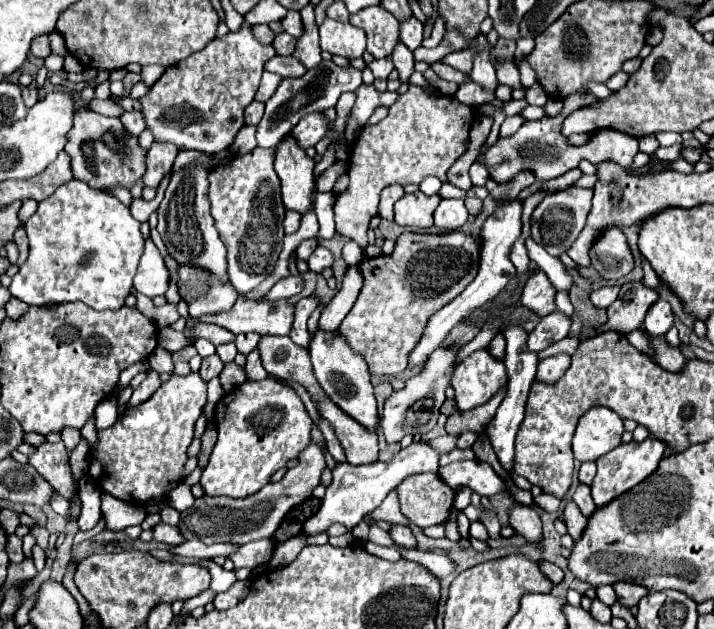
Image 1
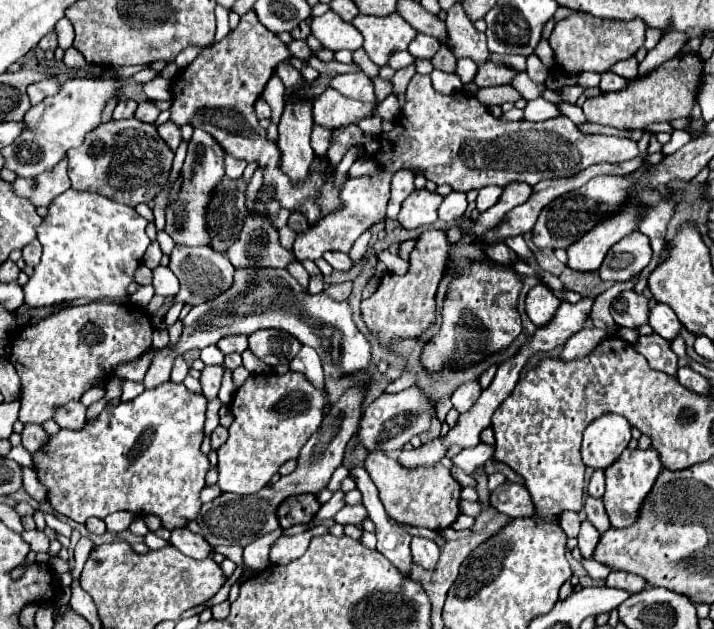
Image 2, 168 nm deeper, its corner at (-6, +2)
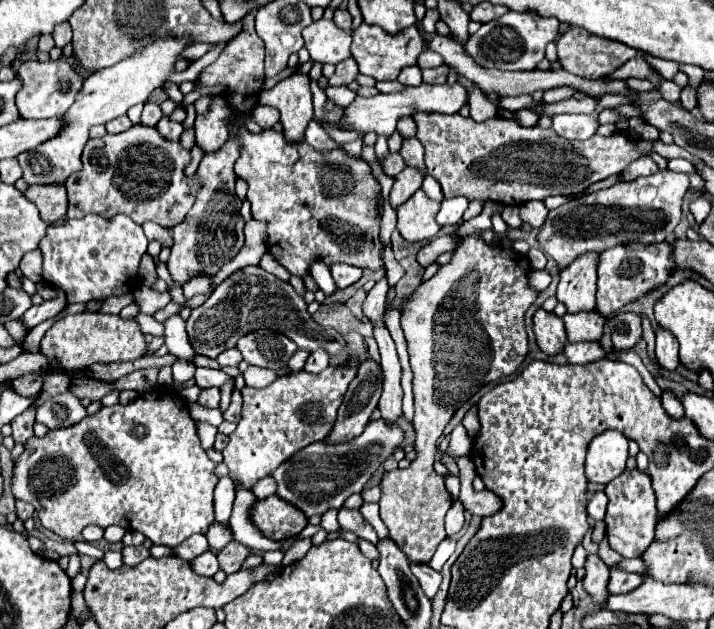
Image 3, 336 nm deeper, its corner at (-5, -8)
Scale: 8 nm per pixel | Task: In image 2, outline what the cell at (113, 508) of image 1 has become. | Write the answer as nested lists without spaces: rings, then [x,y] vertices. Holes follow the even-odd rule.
[[[114,512],[114,514],[110,514],[110,516],[104,518],[108,532],[128,530],[128,526],[130,526],[132,520],[134,520],[134,514],[130,514],[130,512]]]

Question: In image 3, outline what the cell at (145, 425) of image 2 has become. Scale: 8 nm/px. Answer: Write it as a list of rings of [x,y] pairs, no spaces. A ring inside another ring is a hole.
[[[157,388],[141,394],[127,406],[105,406],[97,414],[85,416],[75,426],[49,430],[43,438],[33,436],[15,464],[13,494],[17,500],[33,504],[41,524],[67,540],[81,536],[83,528],[89,524],[99,528],[117,524],[127,530],[143,532],[153,544],[175,548],[191,534],[205,534],[207,526],[215,520],[215,466],[217,464],[213,464],[201,448],[197,424],[189,416],[181,394],[173,388]]]

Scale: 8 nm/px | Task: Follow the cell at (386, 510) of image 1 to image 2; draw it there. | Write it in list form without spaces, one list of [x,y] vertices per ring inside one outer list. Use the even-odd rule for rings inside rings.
[[[344,506],[340,512],[336,512],[334,520],[338,524],[356,524],[360,526],[360,522],[366,518],[366,508],[360,506]]]

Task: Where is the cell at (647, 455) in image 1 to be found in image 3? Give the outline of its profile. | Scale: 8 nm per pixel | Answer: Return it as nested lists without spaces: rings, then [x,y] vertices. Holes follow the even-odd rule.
[[[637,468],[625,470],[621,476],[617,476],[605,486],[605,494],[609,498],[605,524],[611,548],[617,550],[623,558],[639,558],[653,542],[653,530],[657,524],[657,506],[651,488],[651,478]]]

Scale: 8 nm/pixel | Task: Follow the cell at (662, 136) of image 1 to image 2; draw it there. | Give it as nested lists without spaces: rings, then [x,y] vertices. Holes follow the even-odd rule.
[[[674,130],[671,134],[670,141],[663,145],[662,154],[670,155],[679,150],[684,144],[691,140],[691,135],[684,130]]]

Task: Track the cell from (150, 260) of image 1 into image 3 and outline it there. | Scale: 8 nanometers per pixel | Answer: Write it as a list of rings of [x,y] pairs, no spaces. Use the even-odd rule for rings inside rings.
[[[173,314],[163,324],[165,324],[165,346],[169,348],[169,352],[183,360],[191,360],[195,352],[187,340],[185,320],[179,314]]]

